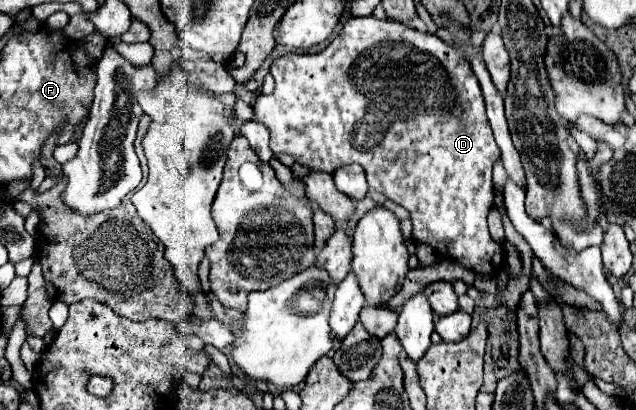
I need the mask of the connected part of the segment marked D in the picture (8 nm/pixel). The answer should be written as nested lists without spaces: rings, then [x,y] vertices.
[[[373,16],[367,18],[351,18],[343,30],[337,34],[337,38],[317,54],[289,54],[273,60],[271,64],[271,74],[275,78],[275,92],[269,96],[259,96],[253,104],[255,120],[263,122],[271,130],[271,150],[273,154],[287,152],[295,158],[295,162],[311,168],[311,170],[321,170],[327,174],[333,174],[339,166],[357,162],[365,168],[367,182],[373,190],[385,194],[385,198],[393,200],[395,204],[403,206],[413,222],[413,240],[429,244],[437,254],[443,258],[457,260],[463,268],[469,268],[475,274],[481,276],[495,276],[503,268],[503,246],[497,244],[487,230],[487,214],[493,208],[493,164],[499,160],[499,146],[493,140],[493,132],[489,126],[489,120],[483,112],[483,94],[479,92],[479,82],[475,80],[475,74],[471,72],[471,64],[467,64],[465,56],[459,54],[451,44],[443,42],[435,34],[425,34],[417,32],[413,28],[403,26],[401,22],[391,22],[391,20],[377,20]]]

